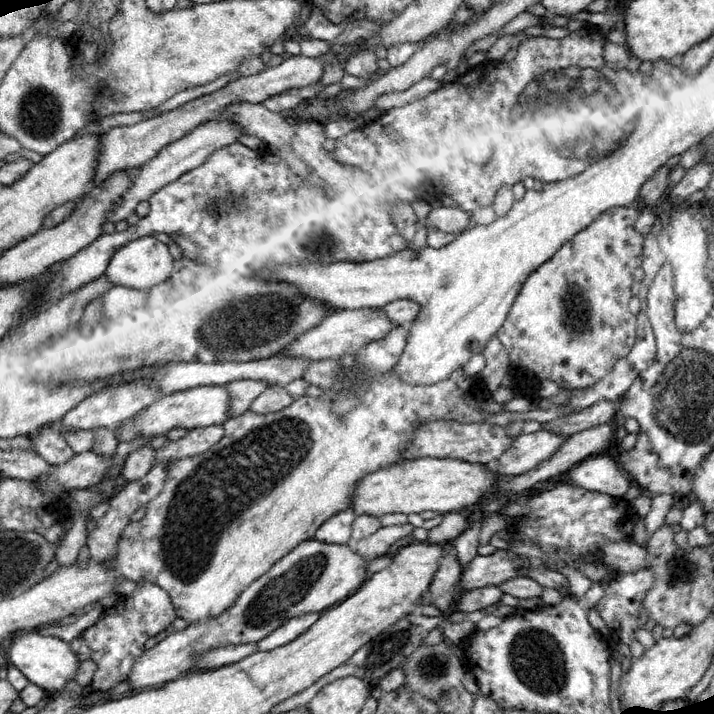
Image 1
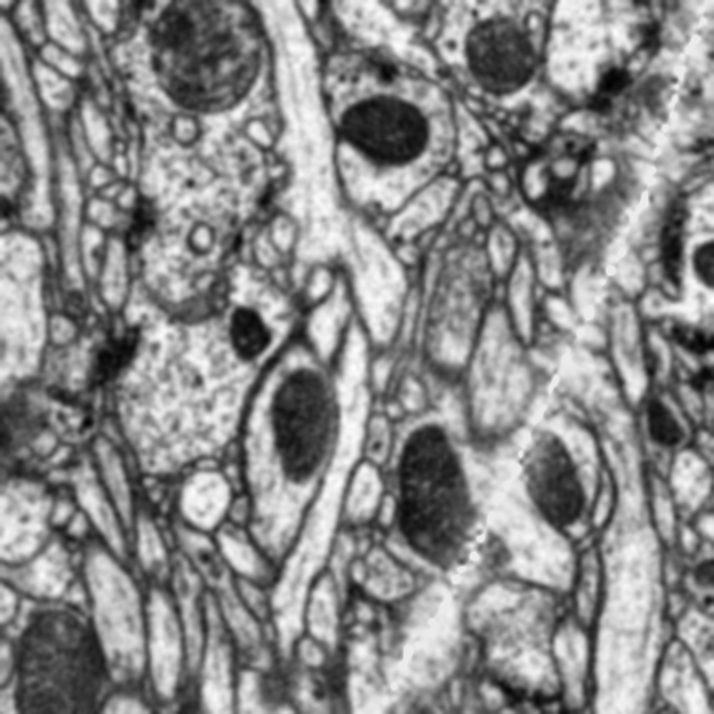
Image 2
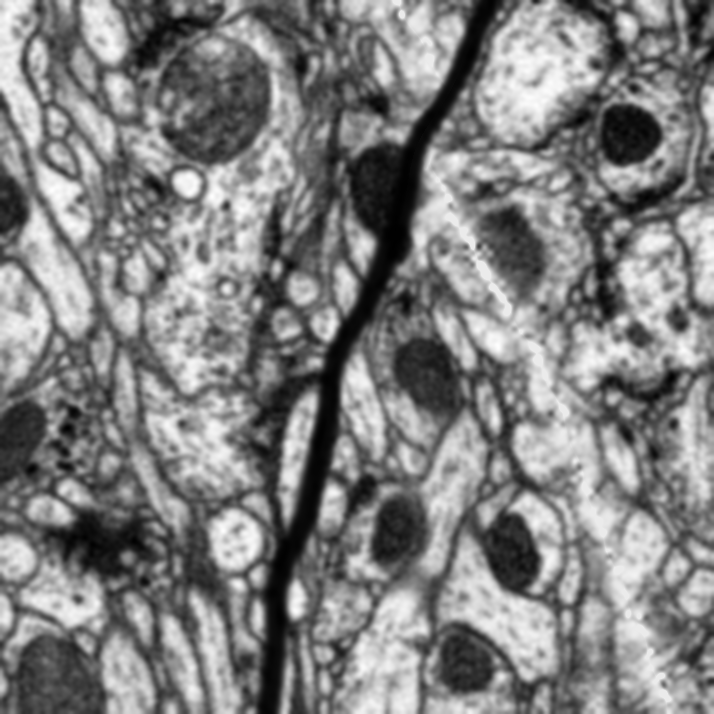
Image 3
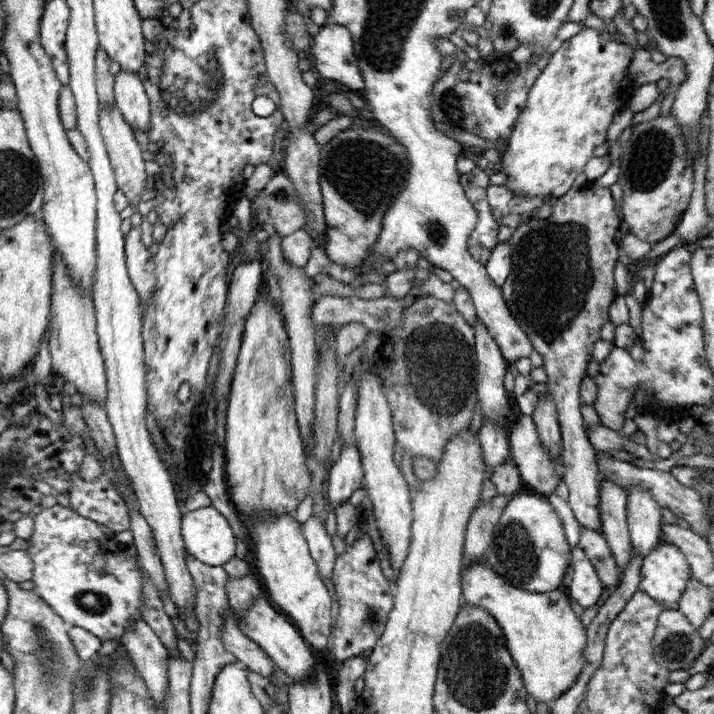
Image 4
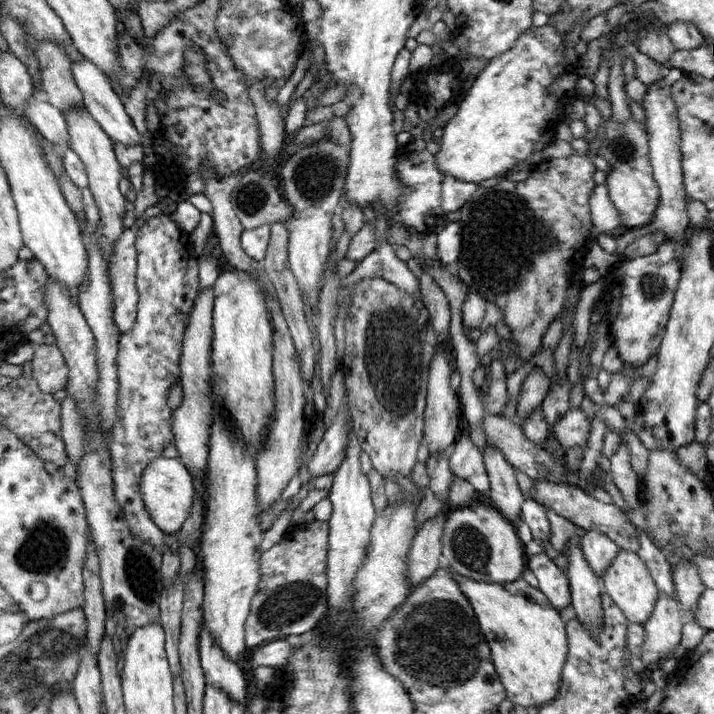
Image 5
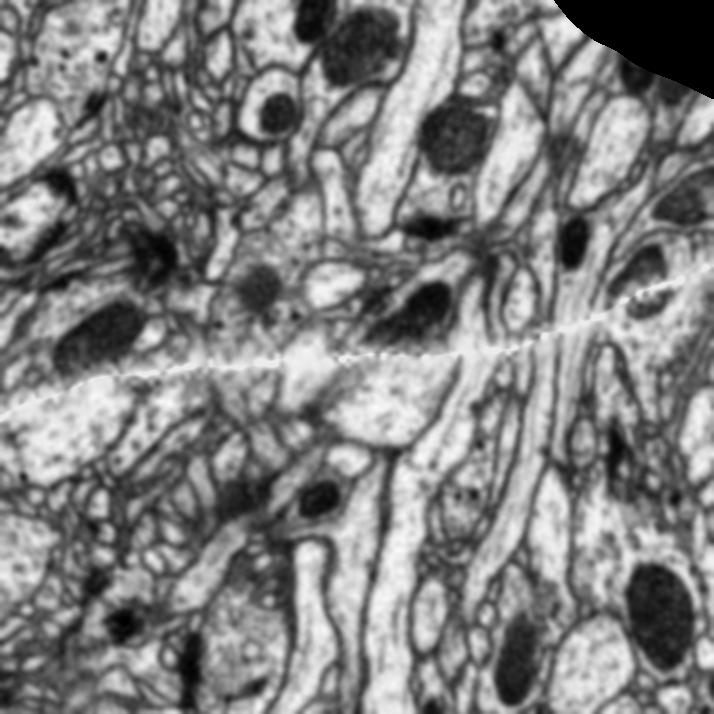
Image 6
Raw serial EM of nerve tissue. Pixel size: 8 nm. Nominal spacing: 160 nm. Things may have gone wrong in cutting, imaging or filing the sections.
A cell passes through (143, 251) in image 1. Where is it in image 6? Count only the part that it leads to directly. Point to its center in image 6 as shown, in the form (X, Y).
(519, 306)

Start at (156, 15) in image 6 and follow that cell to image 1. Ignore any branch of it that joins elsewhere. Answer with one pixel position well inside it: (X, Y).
(337, 703)

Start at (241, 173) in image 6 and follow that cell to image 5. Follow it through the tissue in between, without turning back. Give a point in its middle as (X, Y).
(468, 462)

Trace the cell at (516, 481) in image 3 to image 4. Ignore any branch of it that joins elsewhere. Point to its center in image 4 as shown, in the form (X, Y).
(480, 533)

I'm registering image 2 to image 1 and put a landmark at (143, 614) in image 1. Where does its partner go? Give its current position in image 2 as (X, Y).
(527, 612)

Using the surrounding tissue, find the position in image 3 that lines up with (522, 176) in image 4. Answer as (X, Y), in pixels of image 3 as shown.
(475, 141)

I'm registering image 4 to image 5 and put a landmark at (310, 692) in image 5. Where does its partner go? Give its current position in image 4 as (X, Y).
(389, 713)

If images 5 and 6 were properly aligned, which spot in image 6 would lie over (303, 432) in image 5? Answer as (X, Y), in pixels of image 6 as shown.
(387, 307)

